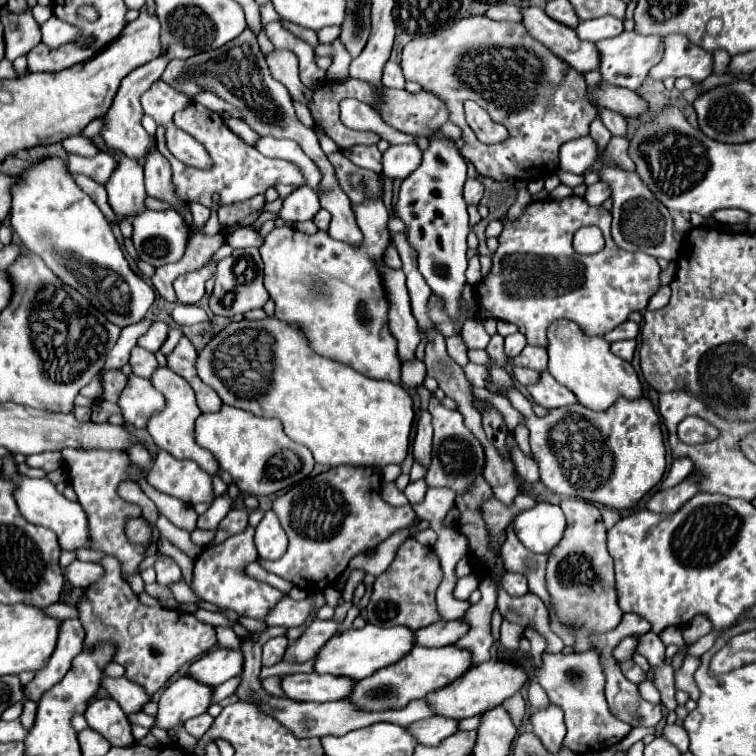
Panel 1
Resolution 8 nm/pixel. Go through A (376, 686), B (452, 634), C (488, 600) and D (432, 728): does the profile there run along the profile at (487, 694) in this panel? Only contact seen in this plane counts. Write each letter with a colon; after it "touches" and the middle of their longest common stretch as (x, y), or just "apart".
A: touches (448, 684)
B: apart
C: touches (481, 662)
D: touches (447, 716)

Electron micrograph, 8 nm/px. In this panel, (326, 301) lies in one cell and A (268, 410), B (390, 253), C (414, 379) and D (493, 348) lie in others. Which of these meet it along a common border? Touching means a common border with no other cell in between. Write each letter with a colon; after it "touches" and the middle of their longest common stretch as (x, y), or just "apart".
A: touches (331, 358)
B: touches (384, 250)
C: touches (400, 371)
D: apart

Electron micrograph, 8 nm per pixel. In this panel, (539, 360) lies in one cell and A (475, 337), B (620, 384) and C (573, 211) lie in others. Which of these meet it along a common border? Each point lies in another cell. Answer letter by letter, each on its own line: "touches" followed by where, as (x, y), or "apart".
A: apart
B: touches (547, 358)
C: touches (537, 345)

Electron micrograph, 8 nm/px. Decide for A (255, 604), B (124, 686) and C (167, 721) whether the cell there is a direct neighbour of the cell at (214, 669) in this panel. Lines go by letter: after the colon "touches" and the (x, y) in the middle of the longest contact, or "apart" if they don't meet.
A: apart
B: apart
C: touches (199, 680)

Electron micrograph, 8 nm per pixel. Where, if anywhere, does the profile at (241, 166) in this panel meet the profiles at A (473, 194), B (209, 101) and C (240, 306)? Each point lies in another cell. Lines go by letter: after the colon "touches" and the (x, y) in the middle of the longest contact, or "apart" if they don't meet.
A: apart
B: touches (206, 107)
C: apart

